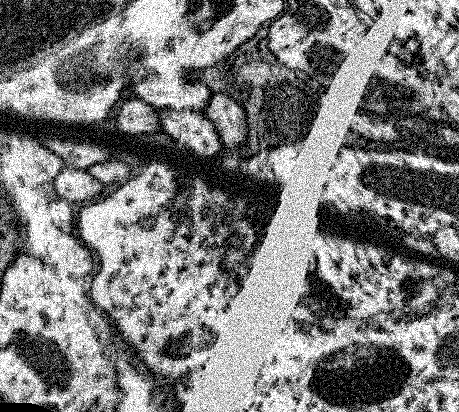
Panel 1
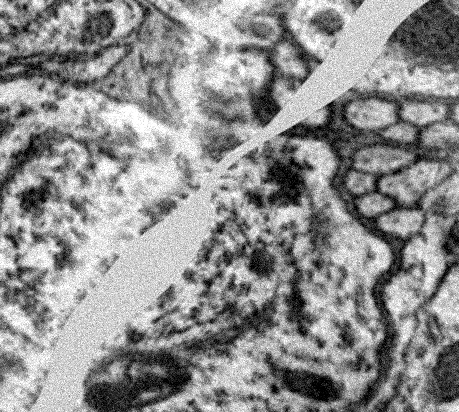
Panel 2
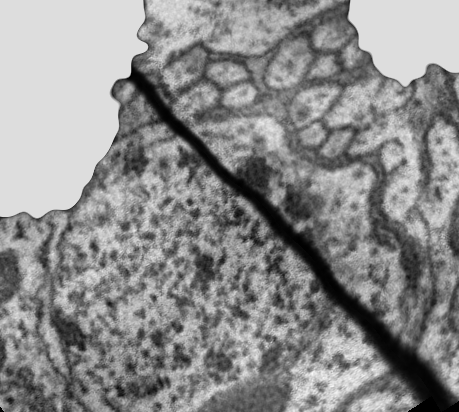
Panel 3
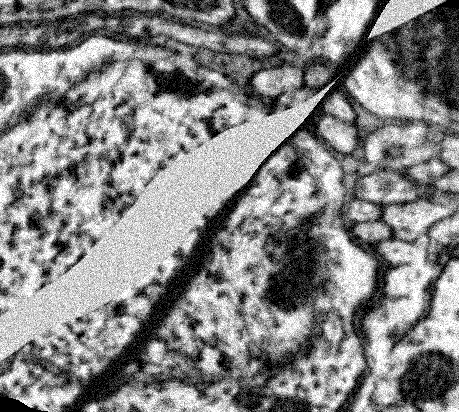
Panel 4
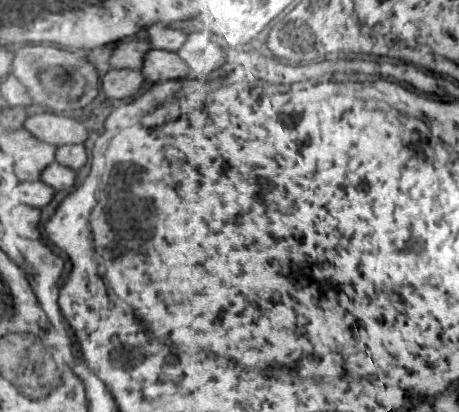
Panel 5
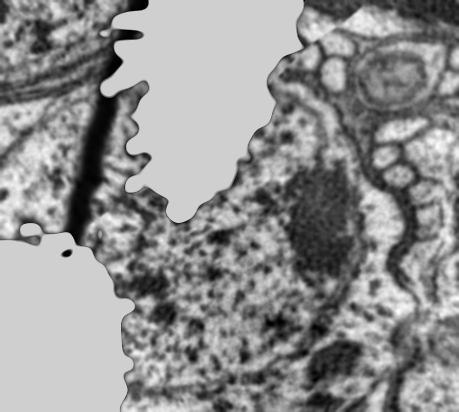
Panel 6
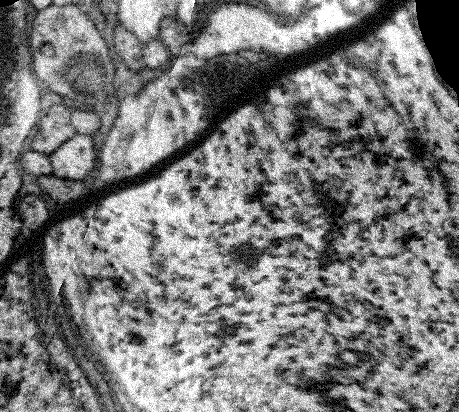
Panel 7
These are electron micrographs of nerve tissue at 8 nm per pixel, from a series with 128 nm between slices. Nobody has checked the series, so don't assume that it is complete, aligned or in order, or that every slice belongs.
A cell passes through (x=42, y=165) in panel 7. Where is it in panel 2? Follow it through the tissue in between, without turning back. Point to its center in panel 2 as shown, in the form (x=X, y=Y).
(x=261, y=32)

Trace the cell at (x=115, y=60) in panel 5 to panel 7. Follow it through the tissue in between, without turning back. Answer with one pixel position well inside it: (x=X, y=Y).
(x=56, y=127)

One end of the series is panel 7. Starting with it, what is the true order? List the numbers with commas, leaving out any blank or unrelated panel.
7, 6, 5, 4, 3, 2, 1

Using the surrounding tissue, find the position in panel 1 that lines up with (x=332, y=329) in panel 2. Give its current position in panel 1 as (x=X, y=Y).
(x=142, y=293)

